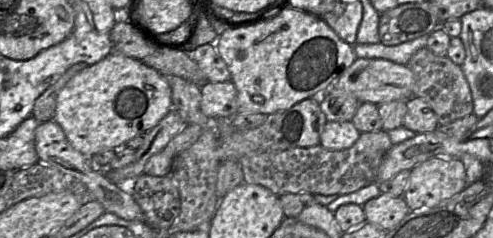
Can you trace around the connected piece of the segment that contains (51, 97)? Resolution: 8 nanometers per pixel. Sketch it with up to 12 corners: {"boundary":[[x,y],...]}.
{"boundary":[[88,65],[69,67],[35,101],[31,115],[40,123],[52,120],[65,84]]}

